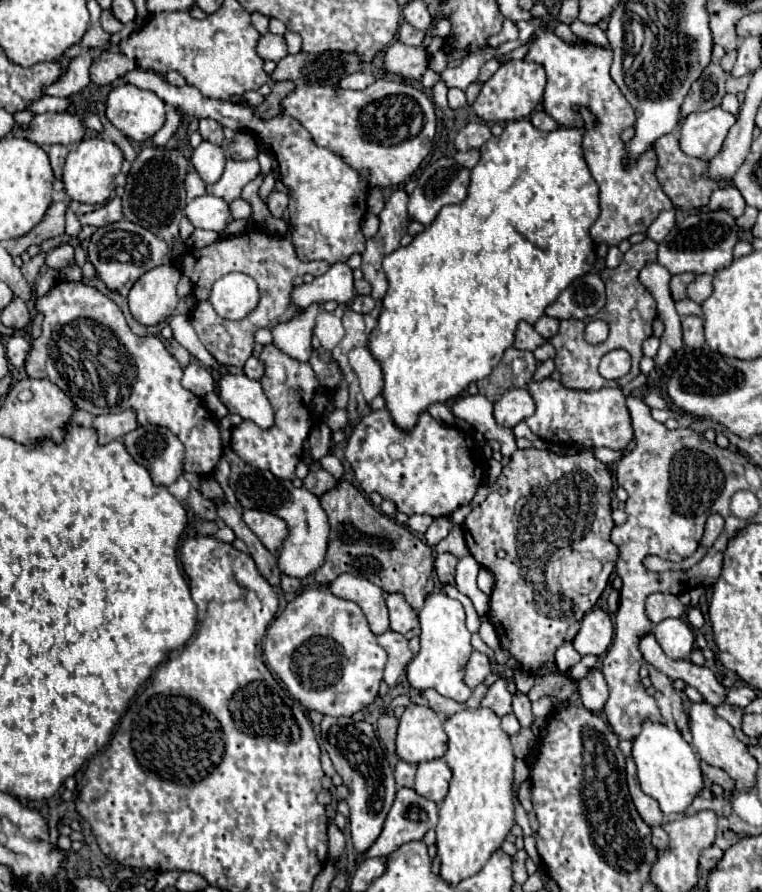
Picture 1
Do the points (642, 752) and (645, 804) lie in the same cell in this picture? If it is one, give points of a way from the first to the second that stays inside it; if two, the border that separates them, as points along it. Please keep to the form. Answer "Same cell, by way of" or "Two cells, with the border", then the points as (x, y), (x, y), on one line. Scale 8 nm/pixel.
Two cells, with the border (632, 756), (636, 764), (637, 778), (641, 790), (651, 796), (651, 798), (655, 798), (659, 803), (661, 812), (666, 817)

